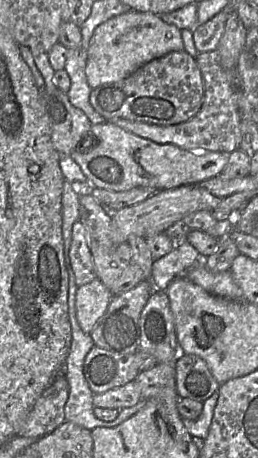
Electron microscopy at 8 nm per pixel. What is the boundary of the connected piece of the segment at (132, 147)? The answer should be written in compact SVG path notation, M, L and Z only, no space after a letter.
M108 121L91 124L90 132L82 137L70 156L80 166L90 187L111 191L127 191L135 187L149 187L156 191L190 185L218 177L228 162L228 153L189 151L174 144L160 144L133 134Z

